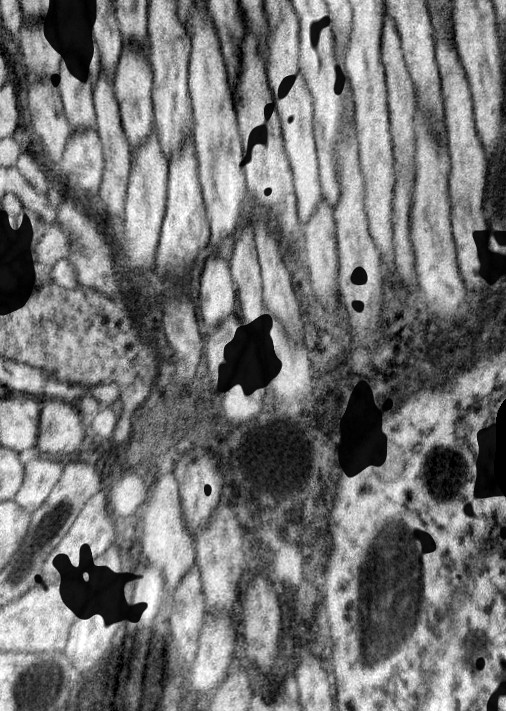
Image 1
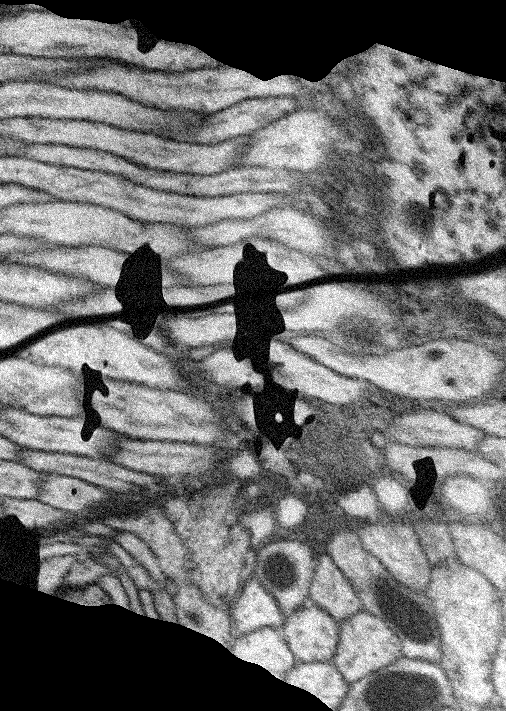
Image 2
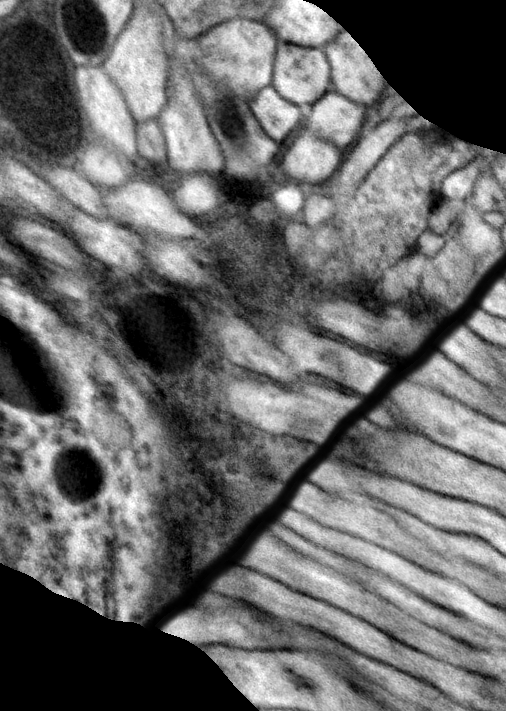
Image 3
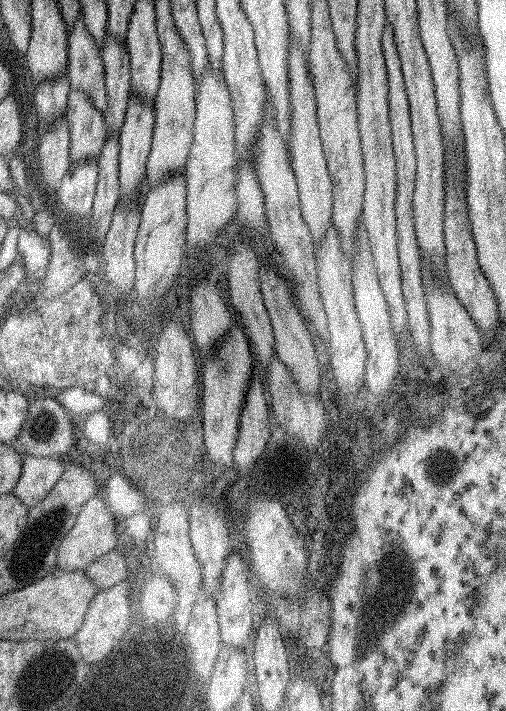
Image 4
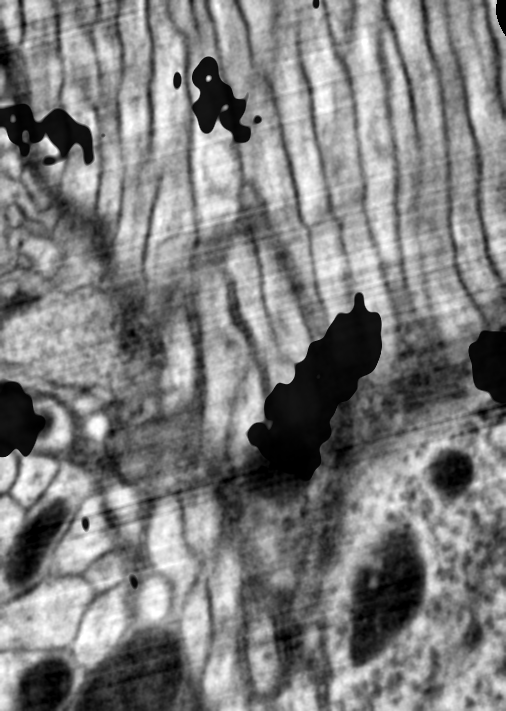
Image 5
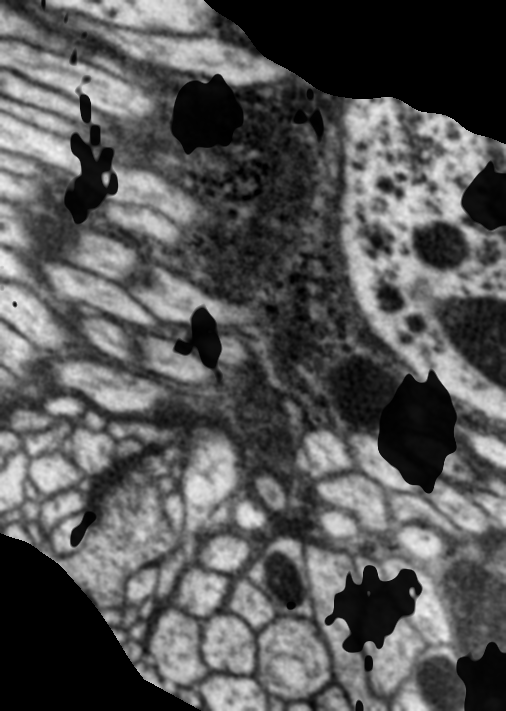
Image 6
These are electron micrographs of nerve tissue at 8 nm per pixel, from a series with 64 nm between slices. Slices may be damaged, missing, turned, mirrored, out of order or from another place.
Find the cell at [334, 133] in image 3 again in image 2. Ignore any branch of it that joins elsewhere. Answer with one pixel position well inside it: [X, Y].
[257, 606]

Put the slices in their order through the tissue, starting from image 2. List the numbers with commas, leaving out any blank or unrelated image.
2, 4, 5, 1, 3, 6

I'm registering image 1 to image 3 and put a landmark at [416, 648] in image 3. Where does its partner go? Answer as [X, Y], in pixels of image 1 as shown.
[432, 60]

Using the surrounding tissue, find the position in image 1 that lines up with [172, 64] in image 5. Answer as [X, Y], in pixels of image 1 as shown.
[174, 69]

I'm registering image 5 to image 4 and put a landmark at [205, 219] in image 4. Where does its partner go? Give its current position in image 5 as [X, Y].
[213, 232]

